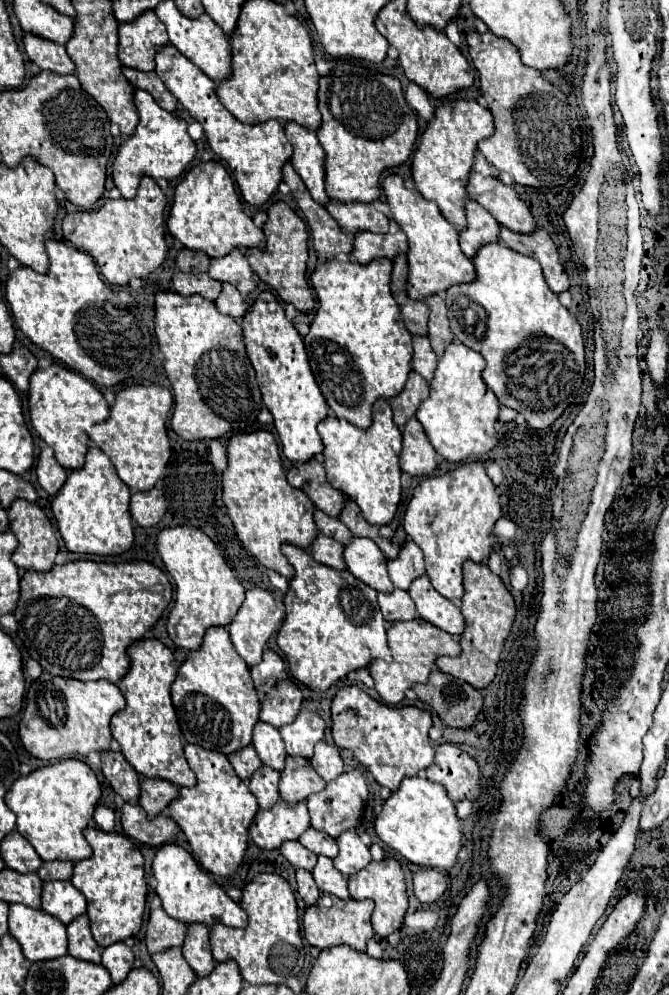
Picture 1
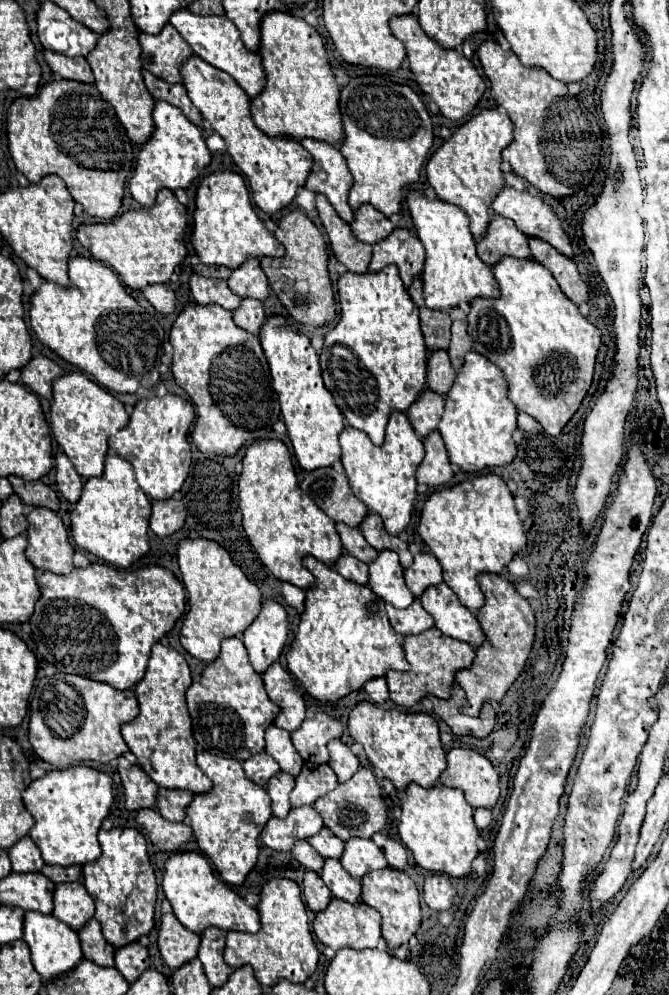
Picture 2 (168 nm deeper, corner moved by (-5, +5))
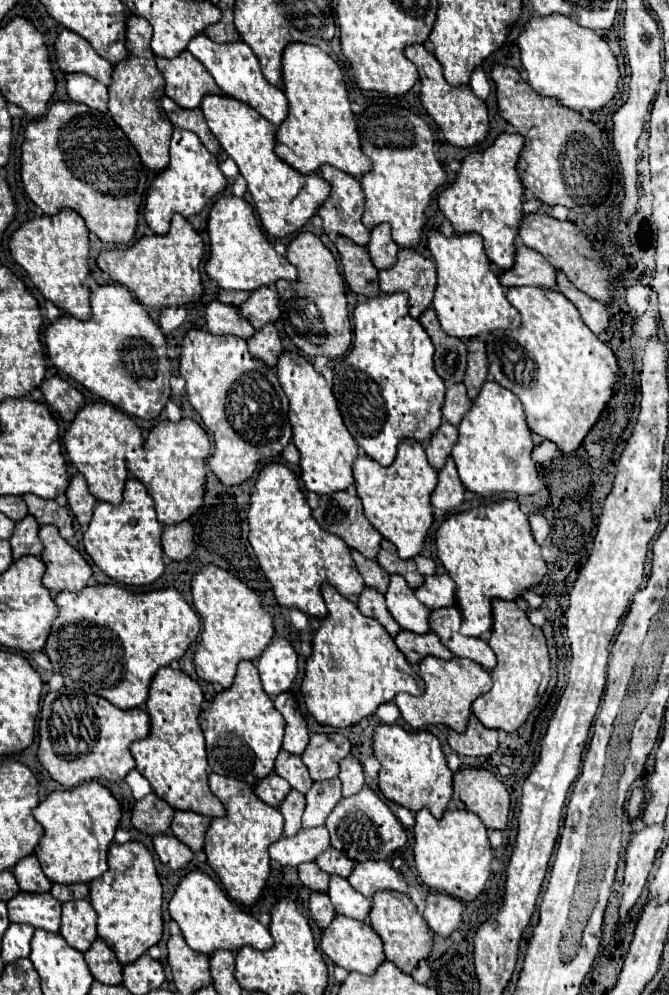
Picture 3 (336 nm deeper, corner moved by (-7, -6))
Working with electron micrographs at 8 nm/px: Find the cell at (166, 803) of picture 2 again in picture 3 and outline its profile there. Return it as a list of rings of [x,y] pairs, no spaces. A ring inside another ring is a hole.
[[[175,811],[171,831],[175,833],[175,837],[181,843],[185,843],[193,853],[197,853],[203,849],[203,841],[205,841],[205,833],[207,833],[209,823],[211,823],[211,819],[203,817],[199,813]]]

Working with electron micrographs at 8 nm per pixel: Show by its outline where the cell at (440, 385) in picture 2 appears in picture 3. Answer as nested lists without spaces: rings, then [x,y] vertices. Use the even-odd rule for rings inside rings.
[[[463,383],[449,385],[447,393],[445,393],[445,405],[443,405],[445,421],[449,421],[451,425],[459,427],[463,415],[471,409],[471,403],[473,401],[467,397],[467,389],[465,389]]]

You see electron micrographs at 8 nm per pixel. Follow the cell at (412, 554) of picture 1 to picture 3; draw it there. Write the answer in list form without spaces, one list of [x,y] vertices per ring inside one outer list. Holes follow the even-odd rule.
[[[429,575],[425,577],[423,587],[415,591],[417,599],[431,611],[441,607],[453,607],[455,601],[455,583],[449,575]]]

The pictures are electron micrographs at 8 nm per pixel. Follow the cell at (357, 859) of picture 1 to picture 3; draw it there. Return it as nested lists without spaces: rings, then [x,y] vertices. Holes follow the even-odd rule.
[[[389,861],[357,863],[349,877],[349,883],[365,897],[373,897],[377,891],[383,889],[393,889],[409,895],[409,885],[399,877],[399,873],[389,865]]]

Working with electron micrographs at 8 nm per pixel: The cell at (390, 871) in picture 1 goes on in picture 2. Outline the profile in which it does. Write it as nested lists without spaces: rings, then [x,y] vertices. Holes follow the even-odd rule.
[[[395,868],[369,872],[369,876],[361,878],[361,888],[363,888],[363,902],[379,910],[383,916],[381,930],[383,930],[383,938],[387,940],[389,948],[397,948],[405,944],[417,932],[421,924],[419,892],[417,892],[415,882],[409,878],[409,874],[405,874],[403,870],[395,870]]]

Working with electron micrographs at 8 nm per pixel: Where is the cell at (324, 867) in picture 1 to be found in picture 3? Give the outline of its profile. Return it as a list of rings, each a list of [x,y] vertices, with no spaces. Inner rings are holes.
[[[333,875],[329,883],[329,897],[339,915],[345,915],[357,921],[367,921],[371,911],[371,899],[355,891],[347,879]]]

